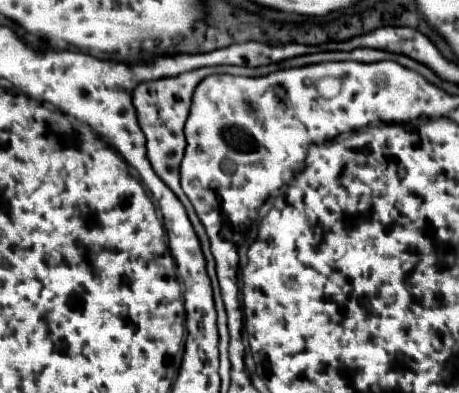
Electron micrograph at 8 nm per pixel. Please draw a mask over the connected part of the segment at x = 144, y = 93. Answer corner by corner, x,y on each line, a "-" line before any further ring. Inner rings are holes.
354,49
350,53
340,53
340,51
330,51
330,53
314,53
314,55
304,55
304,57
296,57
296,59
288,59
288,61
282,61
282,63
274,63
274,65
266,65
266,67
254,67
254,69
248,69
248,67
202,67
202,69
194,69
194,71
188,71
188,73
182,73
178,77
166,77
166,79
156,79
156,81
146,81
146,83
140,83
136,89
134,89
134,107
136,107
136,113
138,113
138,123
146,135
146,149
148,149
148,159
156,171
156,175
180,197
190,221
192,221
192,227
196,229
196,235
202,243
202,251
204,251
204,257
206,257
206,263
208,263
208,275
210,279
214,277
214,257
210,253
210,243
208,243
208,235
204,231
204,225
200,223
200,219
196,217
194,213
194,207
190,205
188,197
184,195
180,185
180,164
182,161
182,153
184,153
184,147
186,147
186,141
184,141
184,121
188,117
188,109
190,109
190,99
192,99
192,93
196,89
196,85
212,75
212,73
230,73
230,75
248,75
248,77
258,77
258,75
268,75
272,71
278,71
278,69
290,69
290,67
304,67
304,65
312,65
312,63
326,63
326,61
360,61
360,63
378,63
378,61
386,61
386,59
394,59
398,61
400,65
408,67
408,69
416,69
418,73
426,73
426,75
434,75
438,77
434,71
430,71
430,67
406,57
406,55
398,55
398,53
390,53
390,51
378,51
378,49

